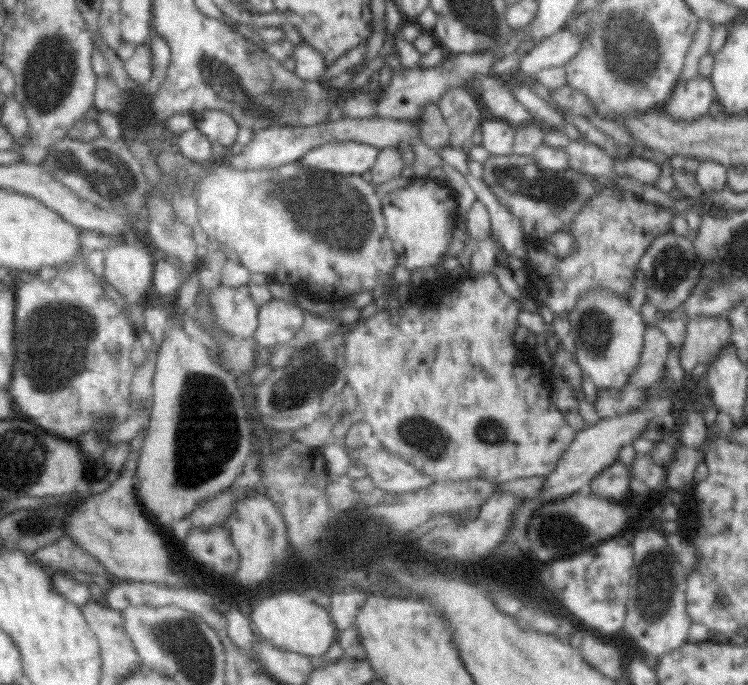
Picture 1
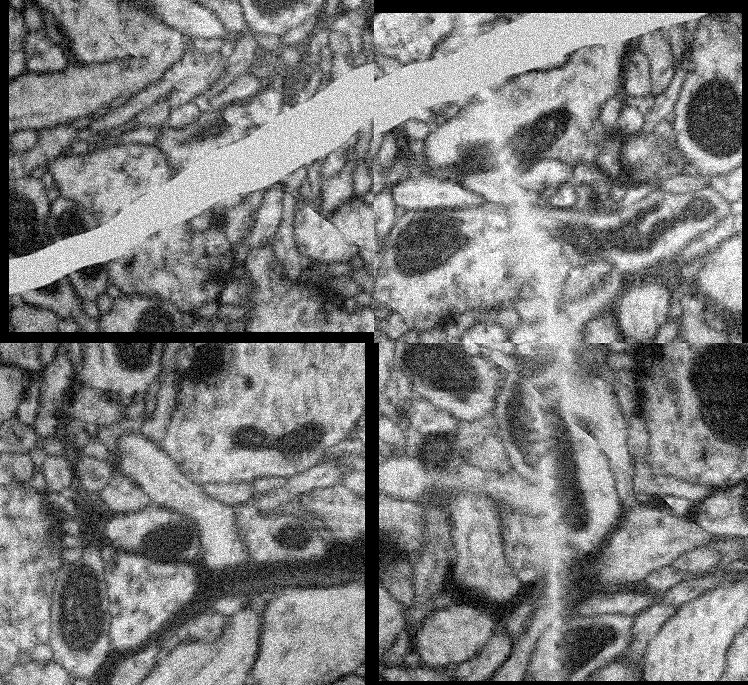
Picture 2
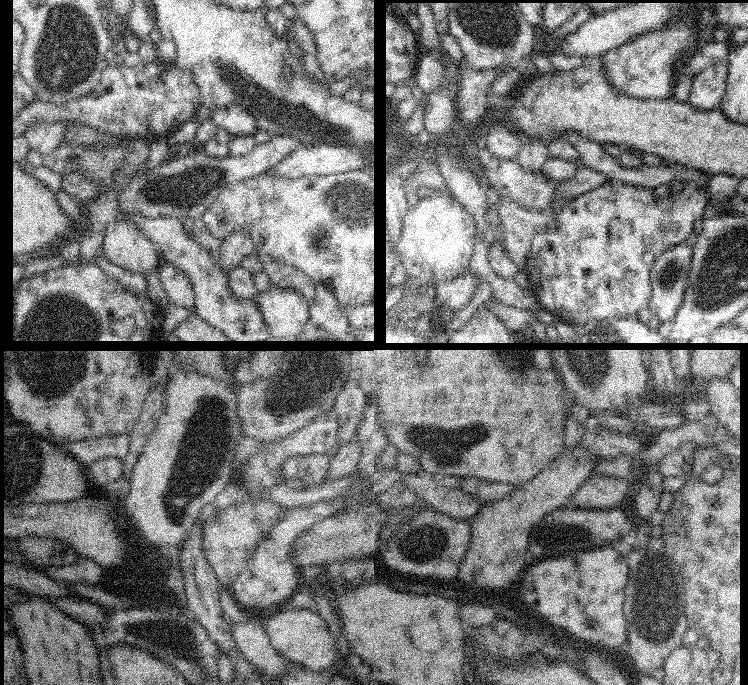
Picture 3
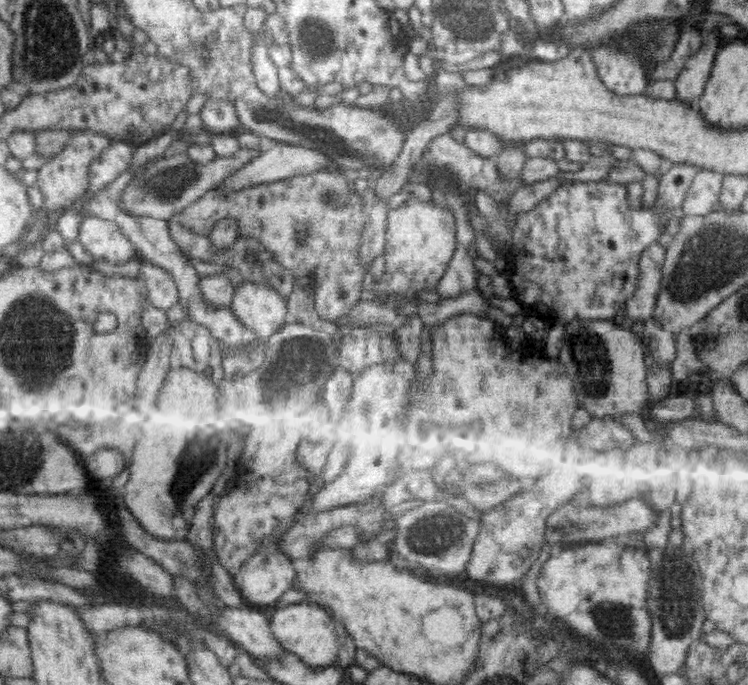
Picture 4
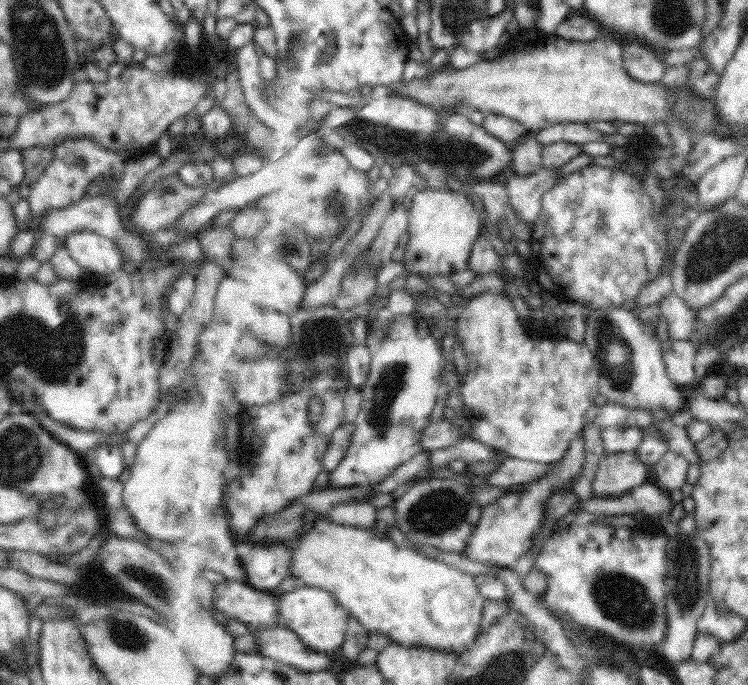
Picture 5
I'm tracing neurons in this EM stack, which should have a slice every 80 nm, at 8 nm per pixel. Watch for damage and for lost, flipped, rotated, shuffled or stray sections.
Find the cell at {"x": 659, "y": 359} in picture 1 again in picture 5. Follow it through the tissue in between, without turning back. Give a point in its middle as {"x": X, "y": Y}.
{"x": 723, "y": 245}

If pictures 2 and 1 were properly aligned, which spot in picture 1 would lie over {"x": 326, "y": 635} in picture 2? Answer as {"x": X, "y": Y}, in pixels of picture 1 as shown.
{"x": 402, "y": 640}

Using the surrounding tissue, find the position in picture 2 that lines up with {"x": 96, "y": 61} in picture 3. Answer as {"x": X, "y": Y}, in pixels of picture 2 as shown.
{"x": 684, "y": 120}

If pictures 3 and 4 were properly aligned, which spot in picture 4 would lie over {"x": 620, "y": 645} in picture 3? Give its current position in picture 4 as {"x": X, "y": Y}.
{"x": 636, "y": 639}

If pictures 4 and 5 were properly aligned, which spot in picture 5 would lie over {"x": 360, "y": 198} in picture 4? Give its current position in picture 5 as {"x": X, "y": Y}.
{"x": 381, "y": 181}

